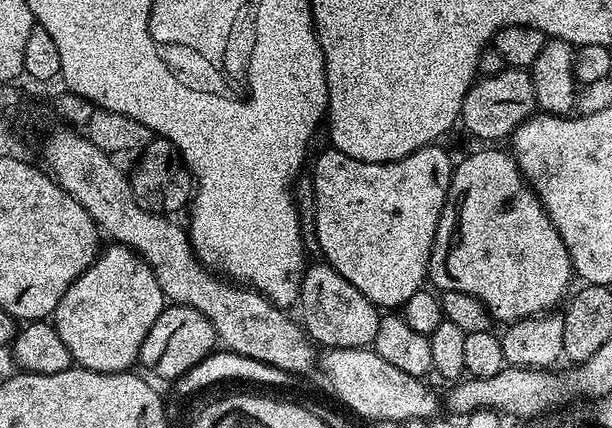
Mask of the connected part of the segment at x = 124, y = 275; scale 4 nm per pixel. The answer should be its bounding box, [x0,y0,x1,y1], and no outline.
[54,242,166,372]

